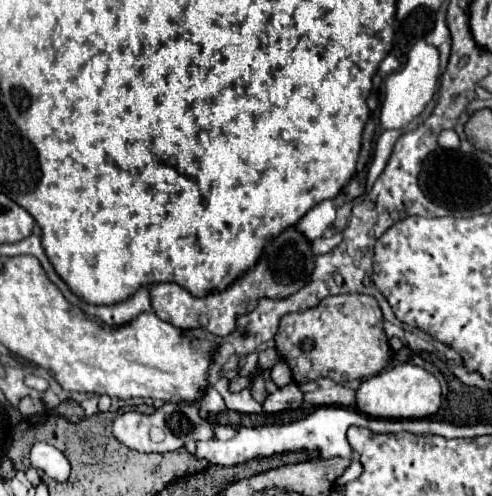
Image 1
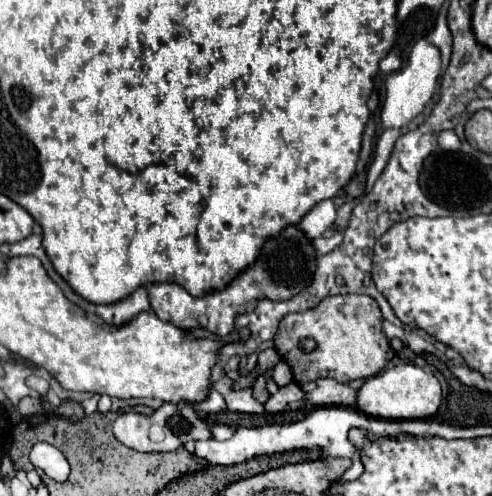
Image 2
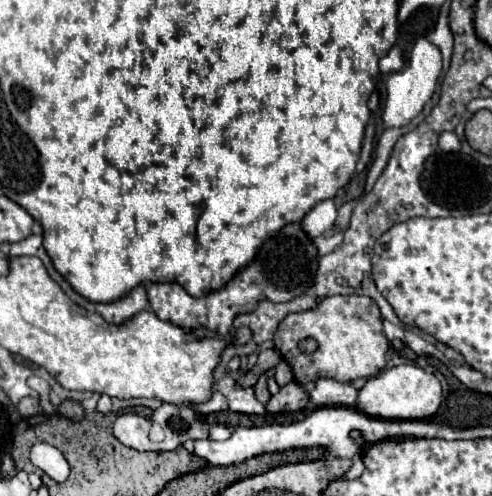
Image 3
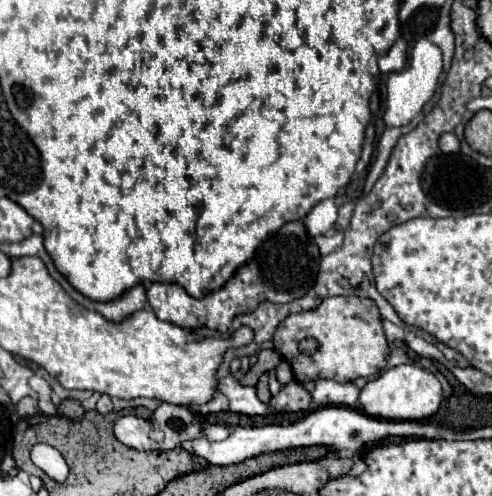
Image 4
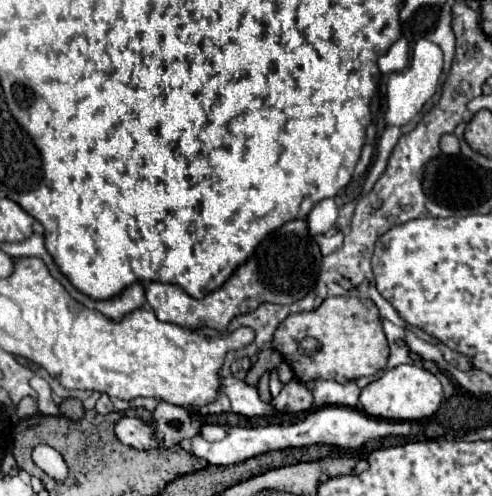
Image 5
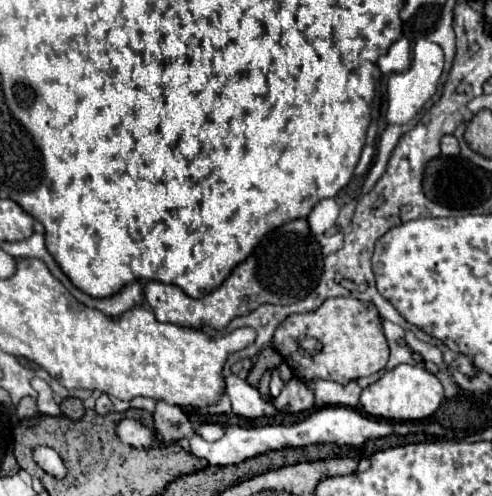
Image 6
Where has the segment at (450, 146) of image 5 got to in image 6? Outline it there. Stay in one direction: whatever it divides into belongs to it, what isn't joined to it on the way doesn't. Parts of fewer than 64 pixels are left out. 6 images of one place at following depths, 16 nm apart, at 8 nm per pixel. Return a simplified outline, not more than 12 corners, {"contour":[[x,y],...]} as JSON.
{"contour":[[452,134],[440,140],[444,156],[460,154],[458,140]]}

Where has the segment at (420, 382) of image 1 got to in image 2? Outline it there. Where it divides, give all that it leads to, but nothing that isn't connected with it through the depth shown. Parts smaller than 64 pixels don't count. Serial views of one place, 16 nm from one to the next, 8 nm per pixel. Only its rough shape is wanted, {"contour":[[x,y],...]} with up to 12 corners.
{"contour":[[414,364],[368,378],[356,406],[374,418],[428,418],[442,392]]}

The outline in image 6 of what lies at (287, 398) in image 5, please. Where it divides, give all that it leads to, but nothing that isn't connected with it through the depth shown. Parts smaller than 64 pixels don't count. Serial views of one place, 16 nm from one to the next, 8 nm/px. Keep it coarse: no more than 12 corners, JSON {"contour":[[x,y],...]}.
{"contour":[[302,380],[284,384],[272,404],[282,412],[312,408],[314,394]]}

